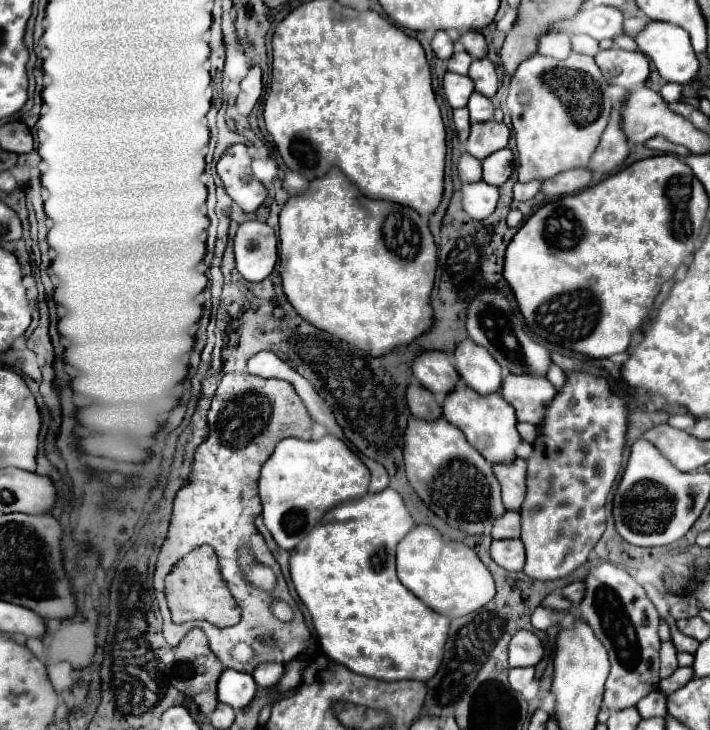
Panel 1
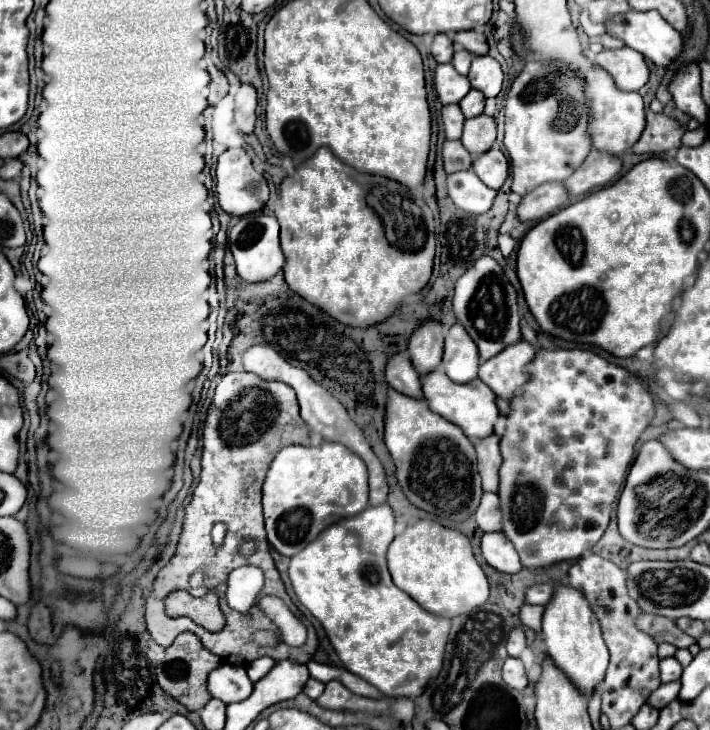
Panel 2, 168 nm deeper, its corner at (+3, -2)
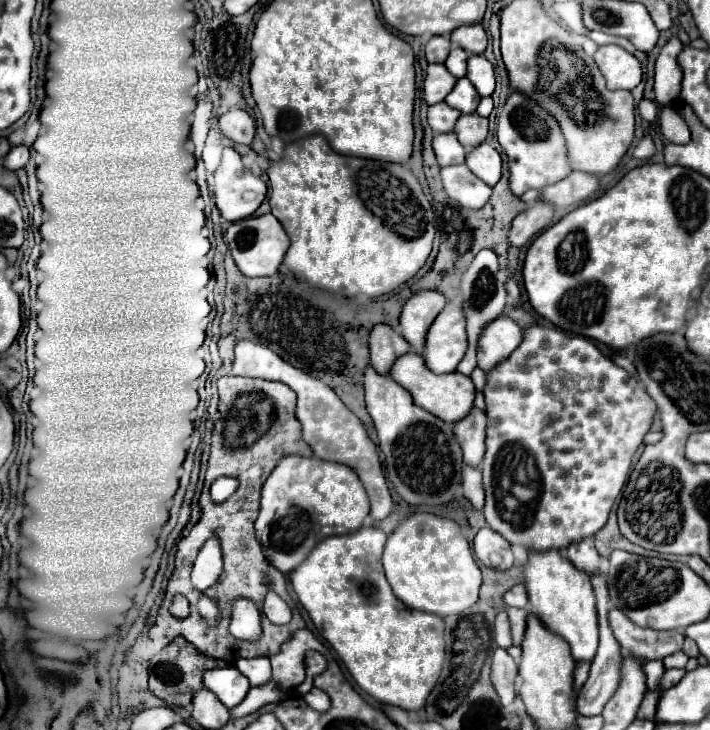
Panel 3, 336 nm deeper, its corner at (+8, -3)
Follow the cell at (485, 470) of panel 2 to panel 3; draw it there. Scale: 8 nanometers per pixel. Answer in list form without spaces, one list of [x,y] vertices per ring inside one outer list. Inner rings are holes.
[[[473,406],[473,412],[453,424],[453,434],[463,450],[463,462],[471,466],[479,466],[485,454],[485,426],[487,416],[483,410]]]

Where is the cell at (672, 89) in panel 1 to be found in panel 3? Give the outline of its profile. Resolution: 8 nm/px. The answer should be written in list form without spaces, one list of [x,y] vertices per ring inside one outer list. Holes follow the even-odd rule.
[[[641,100],[639,102],[639,114],[641,114],[643,120],[655,122],[655,118],[657,118],[657,104],[651,102],[651,100]]]

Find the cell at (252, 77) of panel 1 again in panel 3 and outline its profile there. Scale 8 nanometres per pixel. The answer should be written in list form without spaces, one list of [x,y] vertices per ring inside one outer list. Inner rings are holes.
[[[239,108],[219,116],[219,130],[235,144],[245,144],[245,146],[251,146],[255,136],[255,124],[251,116]]]

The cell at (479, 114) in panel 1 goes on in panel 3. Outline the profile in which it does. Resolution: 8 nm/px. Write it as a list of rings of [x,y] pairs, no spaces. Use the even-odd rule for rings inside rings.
[[[459,78],[457,84],[455,84],[455,88],[453,88],[453,90],[449,92],[449,96],[445,98],[445,102],[447,102],[451,108],[455,108],[455,110],[459,110],[459,112],[463,112],[463,114],[471,114],[471,112],[477,110],[479,98],[481,98],[481,96],[479,96],[477,90],[473,88],[473,84],[469,84],[467,78]]]

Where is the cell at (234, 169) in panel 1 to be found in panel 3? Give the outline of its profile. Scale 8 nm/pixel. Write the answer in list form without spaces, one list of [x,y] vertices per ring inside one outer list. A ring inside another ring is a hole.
[[[233,148],[223,150],[223,162],[215,172],[215,202],[229,222],[249,218],[265,200],[265,182],[251,174]]]

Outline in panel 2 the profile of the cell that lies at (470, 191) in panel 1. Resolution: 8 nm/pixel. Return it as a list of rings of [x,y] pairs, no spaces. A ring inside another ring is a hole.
[[[458,171],[448,175],[448,195],[458,209],[480,215],[492,207],[496,191],[486,187],[474,171]]]

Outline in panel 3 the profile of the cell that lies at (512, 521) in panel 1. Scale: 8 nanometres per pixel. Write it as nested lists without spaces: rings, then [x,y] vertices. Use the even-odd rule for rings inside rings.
[[[465,464],[461,488],[463,488],[463,496],[469,498],[471,504],[473,504],[477,510],[481,510],[481,508],[483,508],[483,502],[485,502],[483,482],[481,482],[481,468],[469,468],[469,466]]]

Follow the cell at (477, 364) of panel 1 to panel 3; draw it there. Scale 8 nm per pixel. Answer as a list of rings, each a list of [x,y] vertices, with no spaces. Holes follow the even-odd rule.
[[[453,300],[431,324],[421,356],[425,358],[425,366],[431,368],[431,372],[449,374],[455,372],[457,364],[465,356],[465,348],[465,314],[461,308],[461,300]]]

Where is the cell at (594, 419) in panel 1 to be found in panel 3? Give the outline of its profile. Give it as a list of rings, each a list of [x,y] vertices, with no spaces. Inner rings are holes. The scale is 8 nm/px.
[[[531,324],[523,330],[523,340],[517,346],[517,350],[509,358],[501,360],[501,364],[497,364],[493,370],[487,372],[487,384],[483,388],[483,396],[485,396],[485,406],[487,406],[487,412],[485,412],[487,414],[487,438],[485,438],[487,450],[481,462],[481,470],[483,470],[483,488],[485,488],[483,516],[487,520],[487,526],[499,532],[501,536],[505,536],[511,544],[519,544],[523,548],[537,550],[537,552],[545,552],[551,548],[563,550],[569,544],[579,542],[581,538],[593,536],[595,532],[599,532],[607,522],[607,516],[615,498],[619,496],[619,492],[629,480],[633,456],[637,448],[641,446],[643,436],[649,432],[655,410],[657,410],[657,404],[645,392],[641,382],[633,374],[629,374],[627,370],[611,362],[607,356],[603,356],[601,350],[591,340],[577,334],[569,334],[557,326]]]

